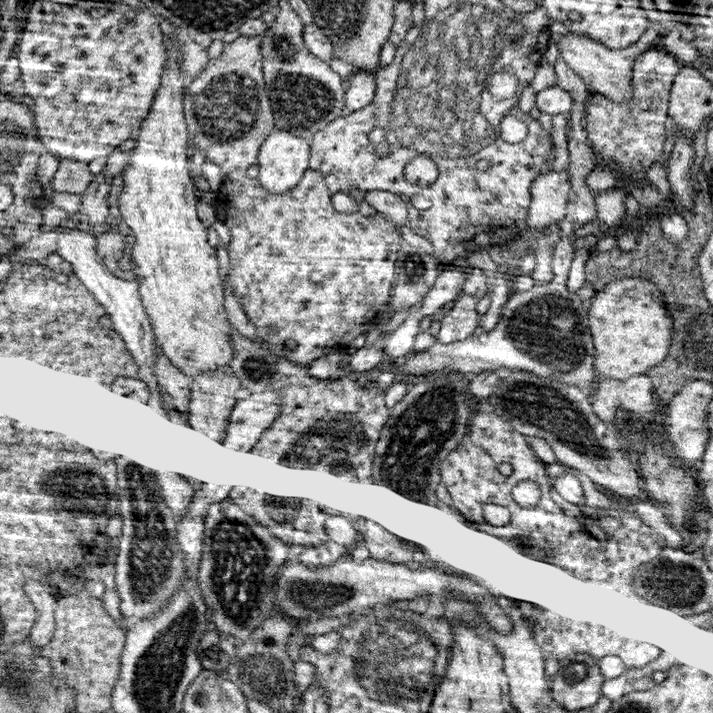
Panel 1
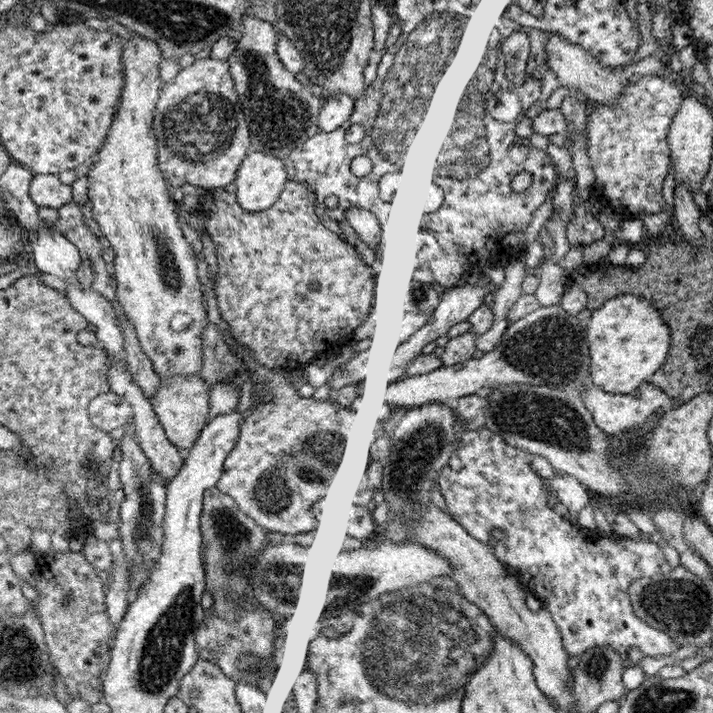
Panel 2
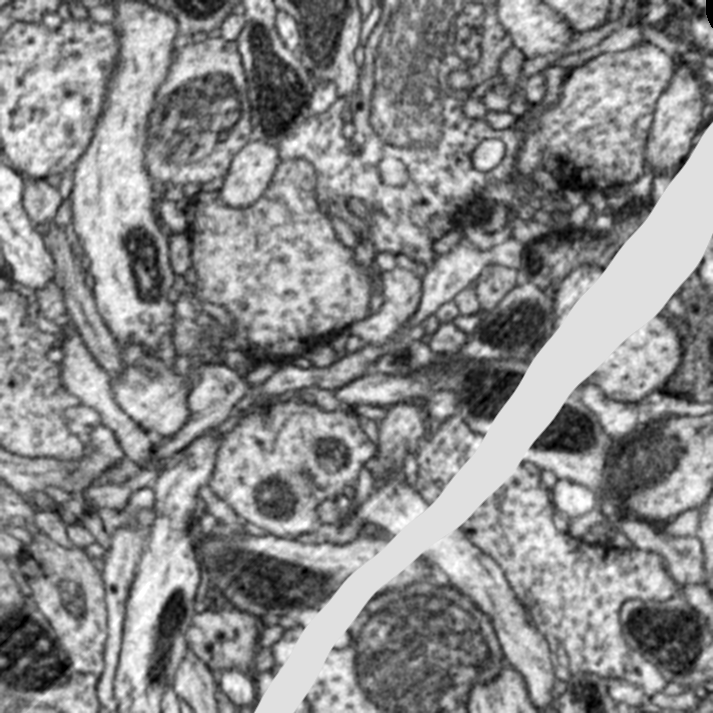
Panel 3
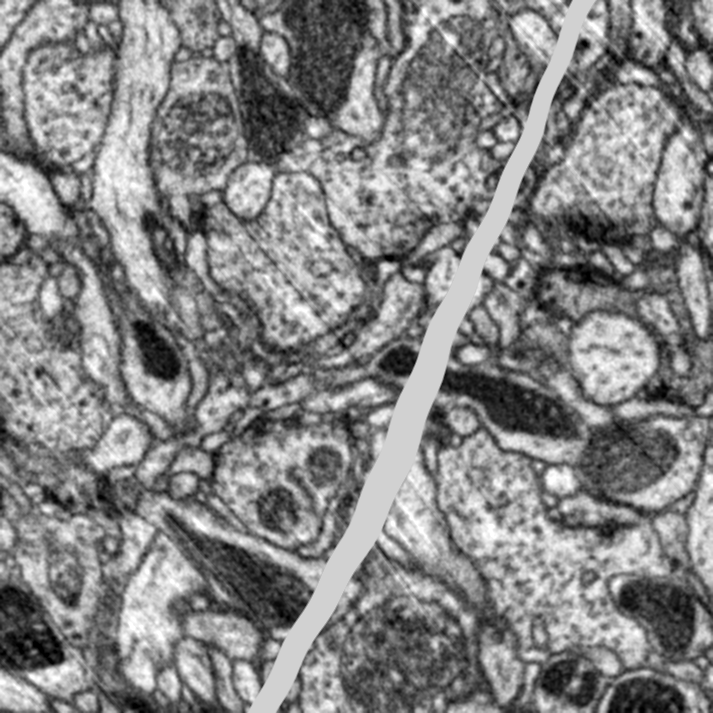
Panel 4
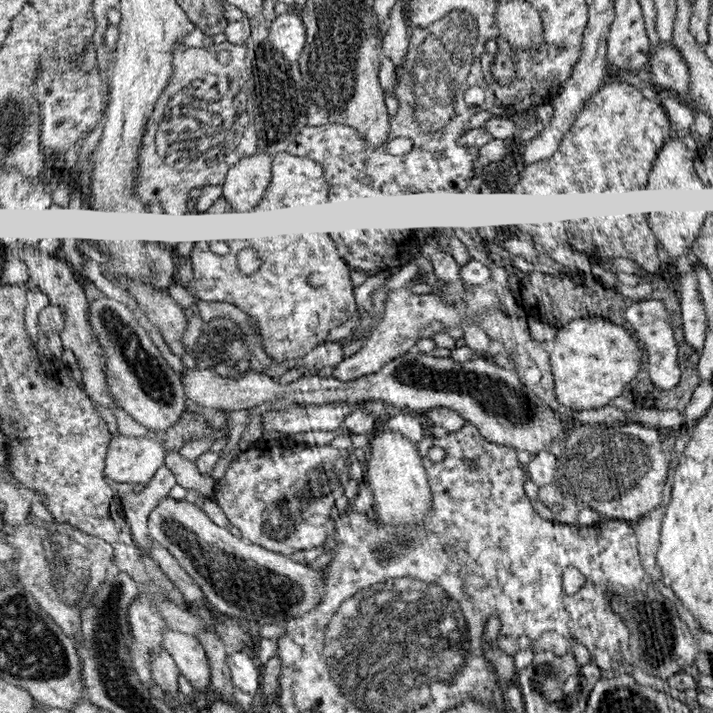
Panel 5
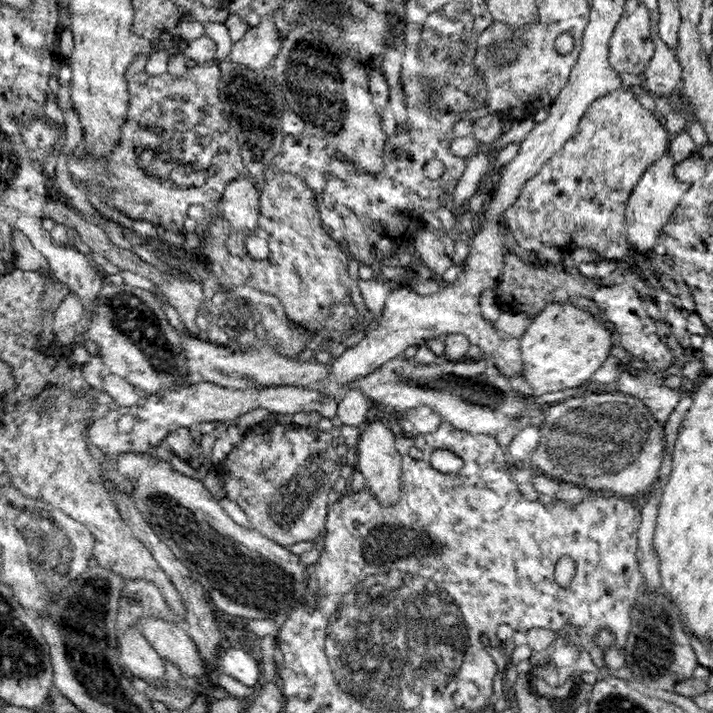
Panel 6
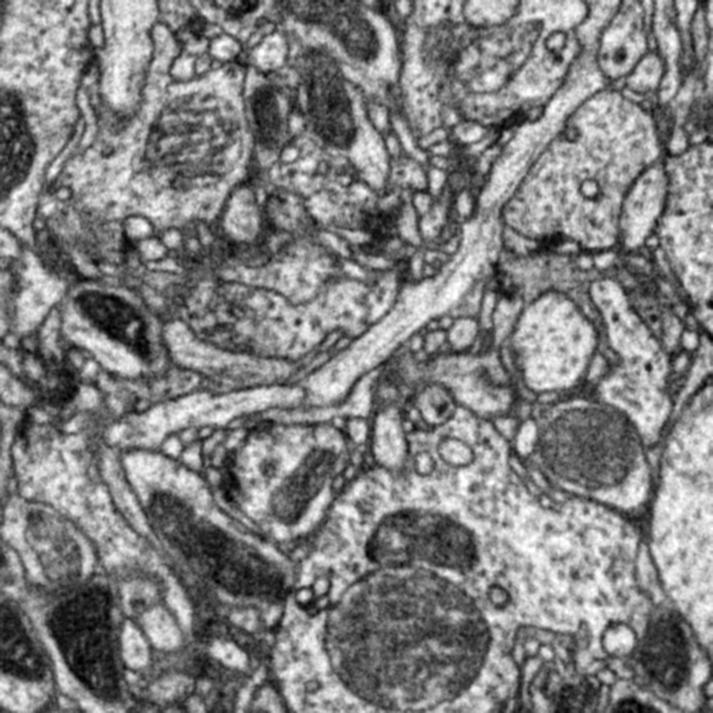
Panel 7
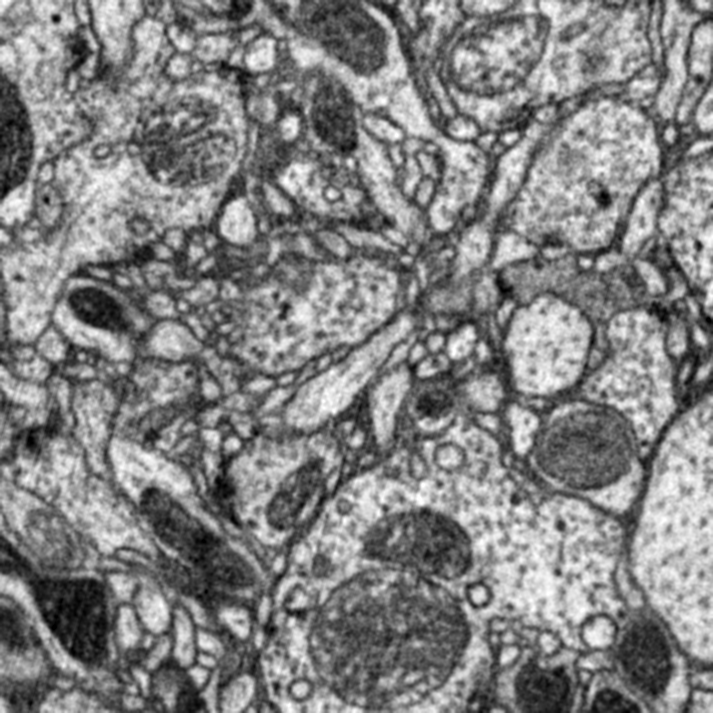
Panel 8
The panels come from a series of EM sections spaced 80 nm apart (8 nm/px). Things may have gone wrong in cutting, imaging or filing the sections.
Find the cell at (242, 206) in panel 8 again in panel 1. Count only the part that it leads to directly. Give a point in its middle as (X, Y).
(285, 158)

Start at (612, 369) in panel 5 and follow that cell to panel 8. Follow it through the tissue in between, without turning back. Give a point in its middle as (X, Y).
(545, 349)

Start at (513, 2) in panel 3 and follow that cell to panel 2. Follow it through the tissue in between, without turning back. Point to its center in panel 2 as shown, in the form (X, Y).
(577, 69)

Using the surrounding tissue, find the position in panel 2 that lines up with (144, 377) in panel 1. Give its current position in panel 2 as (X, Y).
(125, 395)

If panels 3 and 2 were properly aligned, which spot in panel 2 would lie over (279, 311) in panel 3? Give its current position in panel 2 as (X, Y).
(288, 315)

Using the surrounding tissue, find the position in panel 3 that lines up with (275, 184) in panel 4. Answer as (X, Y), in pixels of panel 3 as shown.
(270, 169)

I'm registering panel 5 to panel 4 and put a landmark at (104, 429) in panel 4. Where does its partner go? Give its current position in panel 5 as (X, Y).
(113, 453)

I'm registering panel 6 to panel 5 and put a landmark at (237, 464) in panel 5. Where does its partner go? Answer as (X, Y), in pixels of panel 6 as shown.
(248, 439)

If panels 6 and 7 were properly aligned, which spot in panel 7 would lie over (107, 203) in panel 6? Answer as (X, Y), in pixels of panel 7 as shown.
(106, 201)

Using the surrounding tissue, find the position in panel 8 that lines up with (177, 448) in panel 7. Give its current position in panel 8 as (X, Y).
(174, 448)

